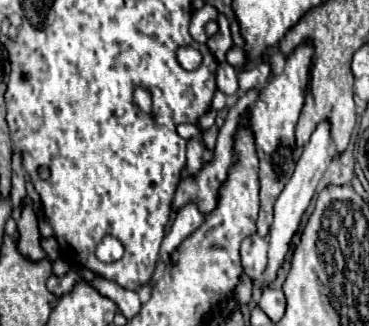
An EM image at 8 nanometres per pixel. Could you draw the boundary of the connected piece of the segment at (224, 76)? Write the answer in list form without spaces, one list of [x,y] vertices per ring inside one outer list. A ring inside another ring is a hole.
[[[220,63],[218,65],[218,77],[216,77],[216,85],[220,91],[224,91],[226,95],[236,95],[238,93],[238,79],[236,79],[236,69],[228,63]]]

